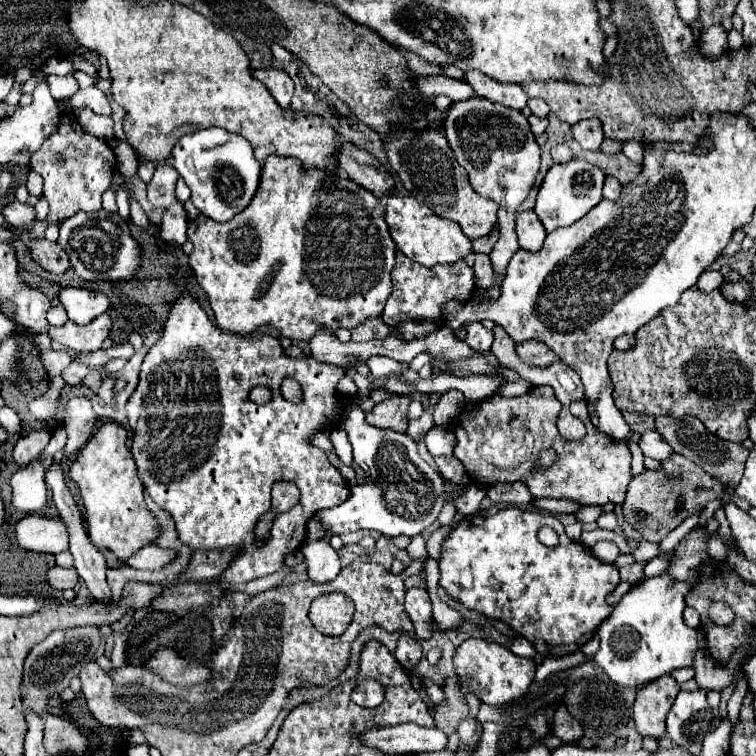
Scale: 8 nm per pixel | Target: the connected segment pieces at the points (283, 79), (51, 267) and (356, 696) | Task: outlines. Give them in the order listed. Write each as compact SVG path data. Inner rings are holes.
M260 69L260 71L254 71L252 75L266 85L266 89L270 91L270 95L276 99L276 103L280 107L290 105L294 83L286 71L282 71L282 69Z
M38 239L38 241L30 241L30 253L32 259L46 271L50 273L64 273L70 267L68 255L64 253L64 249L58 243L50 243L46 239Z
M366 679L366 681L358 683L352 691L352 701L362 707L376 707L376 705L380 705L382 699L384 699L384 689L374 679Z

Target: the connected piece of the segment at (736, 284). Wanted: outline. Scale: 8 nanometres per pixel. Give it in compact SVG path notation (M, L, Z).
M728 281L720 287L720 291L728 301L744 303L750 295L750 285L748 285L748 281Z

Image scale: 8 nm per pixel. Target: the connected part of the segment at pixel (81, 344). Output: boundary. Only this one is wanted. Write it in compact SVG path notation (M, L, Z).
M104 313L88 325L76 325L74 321L66 321L66 325L62 327L50 327L50 337L76 353L92 353L102 349L110 327L110 317Z

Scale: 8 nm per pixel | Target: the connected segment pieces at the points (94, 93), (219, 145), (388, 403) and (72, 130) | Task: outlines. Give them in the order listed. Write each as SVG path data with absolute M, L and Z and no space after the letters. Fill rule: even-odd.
M96 85L78 91L76 97L78 97L80 105L90 107L94 113L100 113L100 115L110 115L110 113L112 113L110 103L108 103L108 97L106 97L106 95L104 95Z
M220 127L200 129L180 137L172 149L172 165L192 189L192 203L214 221L228 221L248 207L260 183L260 163L250 143Z
M392 395L378 403L372 411L366 413L370 425L394 431L406 431L408 427L408 407L412 403L410 395Z
M62 115L60 131L52 133L30 157L30 167L44 179L44 197L50 203L48 215L54 215L54 223L58 225L76 211L90 213L102 209L102 195L112 185L116 159L106 141L82 131L78 125L74 127L72 117Z

